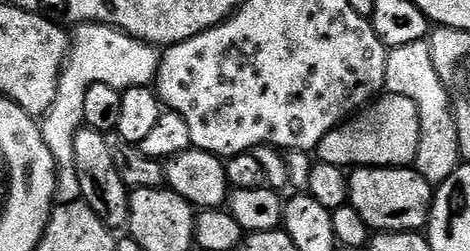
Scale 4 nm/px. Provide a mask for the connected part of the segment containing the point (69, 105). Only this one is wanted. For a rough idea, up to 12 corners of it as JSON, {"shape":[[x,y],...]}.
{"shape":[[122,29],[72,30],[55,103],[39,121],[57,205],[82,200],[75,135],[95,83],[152,86],[159,53]]}

